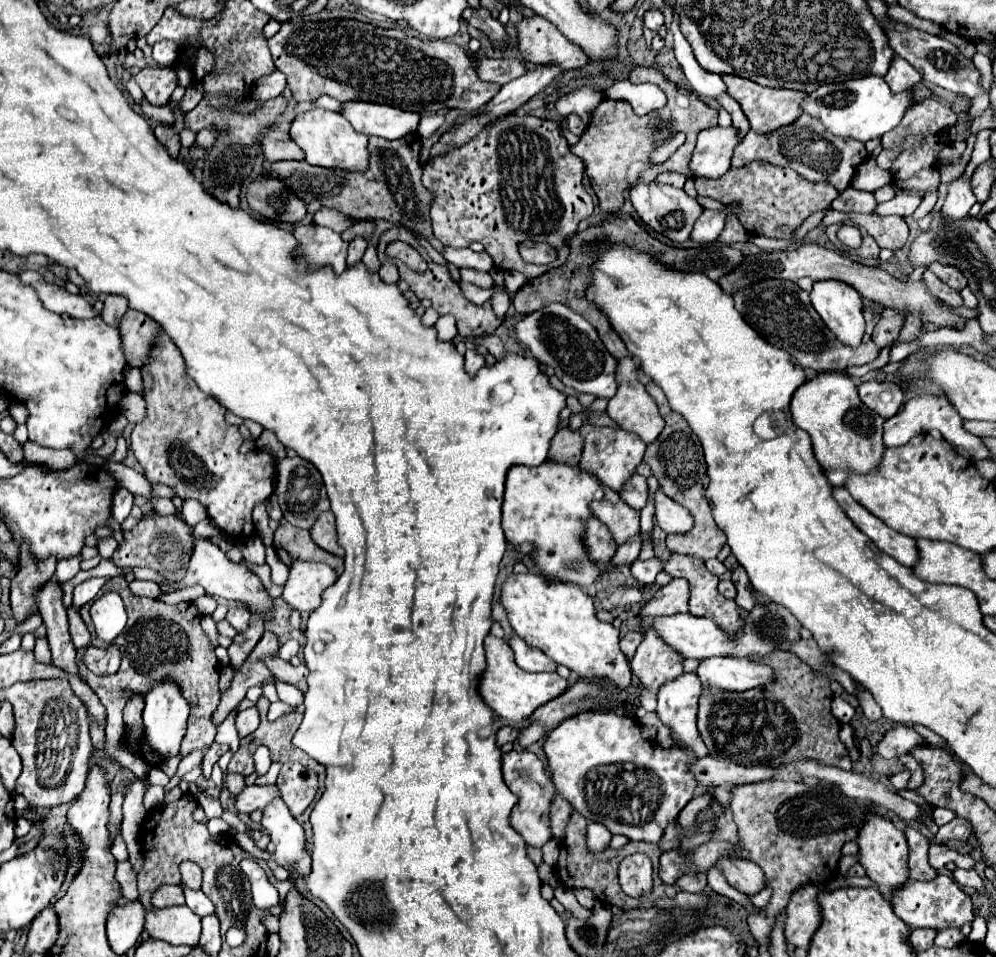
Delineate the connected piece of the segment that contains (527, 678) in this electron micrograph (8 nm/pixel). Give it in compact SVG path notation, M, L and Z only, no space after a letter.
M487 636L485 638L485 652L487 652L487 670L483 672L483 676L479 680L479 694L483 696L485 704L491 710L495 710L501 718L505 718L509 722L527 720L539 706L561 696L561 692L565 692L569 686L569 682L555 672L531 674L531 672L521 670L513 660L511 646L501 638Z

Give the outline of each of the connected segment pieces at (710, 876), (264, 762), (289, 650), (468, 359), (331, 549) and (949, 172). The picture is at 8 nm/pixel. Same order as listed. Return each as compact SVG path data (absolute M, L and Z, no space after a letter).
M711 868L711 870L707 872L707 880L709 880L709 886L711 886L717 894L735 900L737 904L741 904L741 906L747 910L747 914L757 914L757 912L761 912L759 908L755 908L755 906L751 904L751 900L749 900L745 894L741 894L741 892L735 890L733 886L729 886L727 880L725 880L725 876L723 876L717 868Z
M259 746L257 752L255 752L255 772L257 774L265 774L271 766L271 758L269 758L269 750Z
M287 640L287 642L281 646L281 650L279 650L277 656L287 662L287 660L291 660L291 658L297 654L297 650L299 650L299 644L297 644L295 640Z
M467 350L467 356L465 356L465 370L467 374L475 376L477 370L485 364L485 358L477 352L477 350Z
M323 512L315 526L311 528L311 538L317 546L327 550L329 554L335 556L345 556L345 550L337 544L337 532L335 532L335 516L333 512Z
M971 133L970 136L966 140L966 149L961 156L961 159L959 162L957 162L954 165L951 166L945 166L939 169L940 174L940 187L939 187L939 198L936 203L936 206L939 206L939 209L941 208L946 194L947 194L947 188L948 183L951 182L951 180L955 180L961 176L965 170L965 167L967 163L971 159L971 154L973 152L973 148L976 142L977 134Z

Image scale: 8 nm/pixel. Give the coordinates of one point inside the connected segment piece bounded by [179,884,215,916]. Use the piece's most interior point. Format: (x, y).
(196, 900)

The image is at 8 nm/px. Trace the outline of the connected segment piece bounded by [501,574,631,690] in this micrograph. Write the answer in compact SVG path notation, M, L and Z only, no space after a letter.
M509 574L509 578L503 584L501 602L507 608L507 618L515 630L529 646L539 648L549 658L553 658L557 664L567 666L569 670L577 672L581 680L605 680L607 684L615 686L617 690L625 690L631 686L631 668L625 658L625 654L619 648L619 630L609 624L601 622L595 616L593 598L587 596L579 586L571 584L549 584L539 574Z

